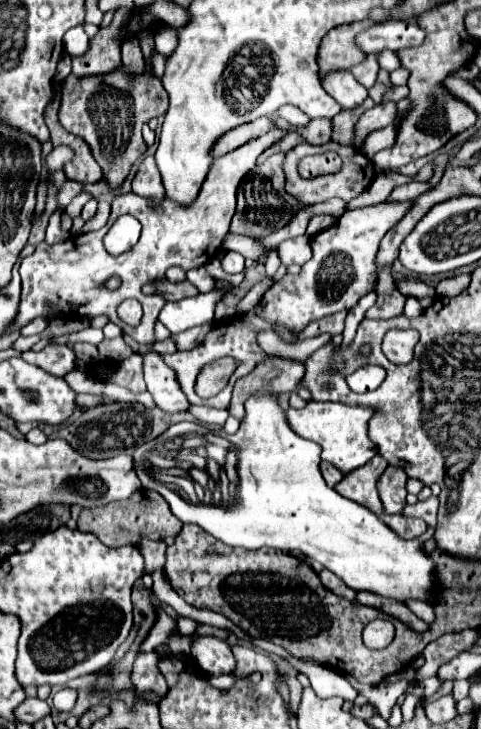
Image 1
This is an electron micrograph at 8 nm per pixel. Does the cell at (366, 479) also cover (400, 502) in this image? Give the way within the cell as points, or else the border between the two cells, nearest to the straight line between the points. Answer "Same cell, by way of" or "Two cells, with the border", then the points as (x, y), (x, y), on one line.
Two cells, with the border (385, 514), (384, 506), (379, 496), (377, 482), (378, 479), (382, 476), (382, 473), (384, 473), (384, 471), (389, 466)

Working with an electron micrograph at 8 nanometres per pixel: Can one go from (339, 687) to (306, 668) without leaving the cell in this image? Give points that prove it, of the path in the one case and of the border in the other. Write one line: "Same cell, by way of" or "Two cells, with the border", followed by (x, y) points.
Same cell, by way of (323, 680)

